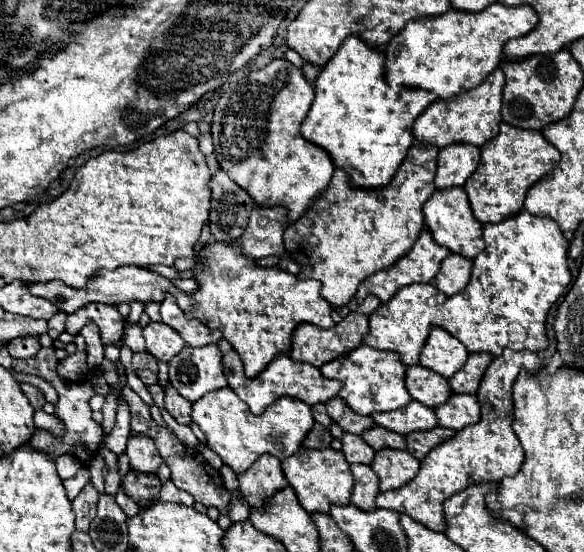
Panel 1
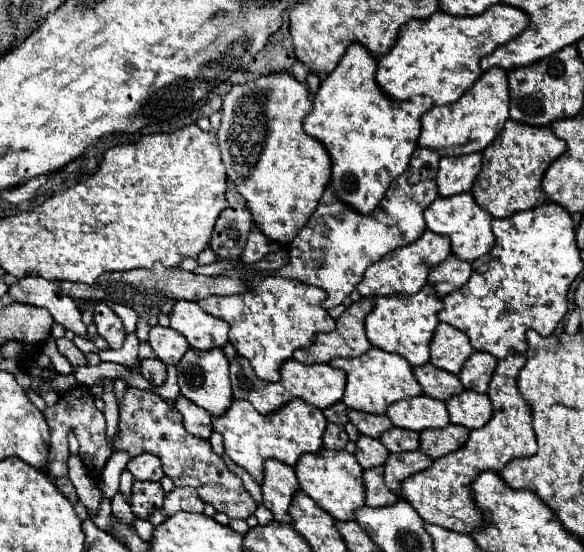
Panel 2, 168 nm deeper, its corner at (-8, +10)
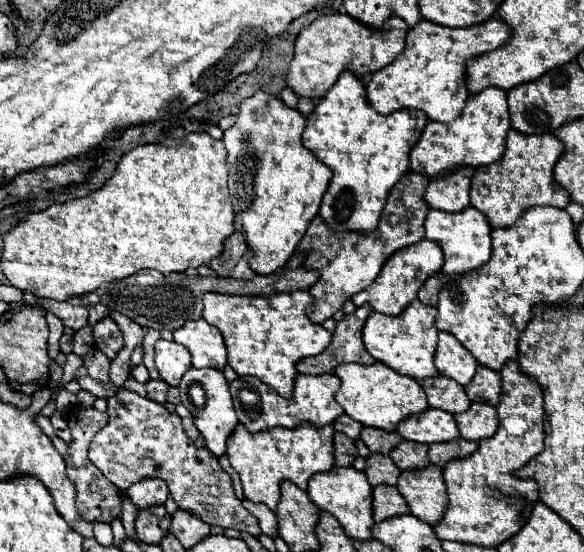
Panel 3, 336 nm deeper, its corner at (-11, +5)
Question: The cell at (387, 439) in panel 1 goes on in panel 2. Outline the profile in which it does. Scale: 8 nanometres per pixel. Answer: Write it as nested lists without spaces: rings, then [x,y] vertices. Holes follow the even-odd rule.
[[[390,428],[380,436],[380,442],[390,452],[406,452],[406,450],[418,450],[418,432],[404,430],[404,428]]]

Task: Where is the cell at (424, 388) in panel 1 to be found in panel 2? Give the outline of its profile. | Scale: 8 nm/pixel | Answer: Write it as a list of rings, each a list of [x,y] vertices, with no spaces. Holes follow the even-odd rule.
[[[430,362],[412,368],[412,372],[414,372],[416,380],[420,382],[422,392],[426,396],[430,396],[430,398],[448,400],[450,396],[460,394],[464,390],[464,386],[462,386],[462,382],[460,382],[460,378],[456,374],[440,370]]]

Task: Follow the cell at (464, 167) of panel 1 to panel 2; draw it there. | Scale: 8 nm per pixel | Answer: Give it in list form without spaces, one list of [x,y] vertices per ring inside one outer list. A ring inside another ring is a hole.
[[[482,152],[440,158],[438,170],[438,192],[440,196],[454,196],[460,192],[470,192],[472,182],[482,166]]]

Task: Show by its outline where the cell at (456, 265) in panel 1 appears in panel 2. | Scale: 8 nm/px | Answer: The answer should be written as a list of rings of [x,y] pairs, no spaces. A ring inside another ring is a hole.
[[[450,254],[442,264],[434,266],[428,274],[428,284],[436,288],[438,296],[448,296],[458,286],[464,286],[472,274],[472,266],[454,254]]]

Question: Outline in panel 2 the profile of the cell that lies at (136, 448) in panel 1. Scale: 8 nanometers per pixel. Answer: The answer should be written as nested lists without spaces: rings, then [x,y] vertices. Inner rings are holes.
[[[142,452],[140,456],[132,458],[126,468],[132,472],[134,480],[158,480],[160,482],[164,476],[160,458],[150,452]]]

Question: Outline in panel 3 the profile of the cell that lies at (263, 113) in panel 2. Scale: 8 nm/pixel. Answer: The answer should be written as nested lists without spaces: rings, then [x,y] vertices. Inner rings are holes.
[[[257,91],[243,101],[235,125],[223,135],[229,153],[229,195],[253,253],[251,269],[257,275],[287,267],[331,181],[331,169],[303,147],[303,129],[305,117],[297,109],[285,107],[279,97]]]

